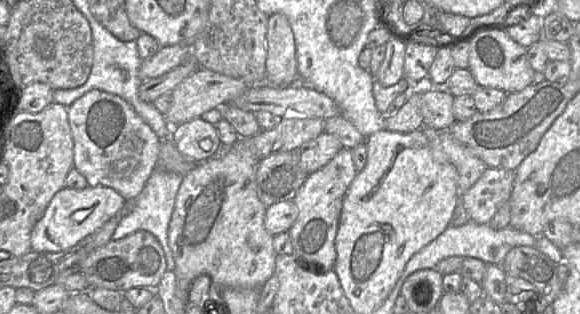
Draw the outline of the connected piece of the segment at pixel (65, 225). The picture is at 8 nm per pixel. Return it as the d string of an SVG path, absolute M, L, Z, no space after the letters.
M87 186L84 189L64 187L49 202L31 232L31 248L34 251L60 252L101 228L114 217L127 200L117 191L106 186Z

